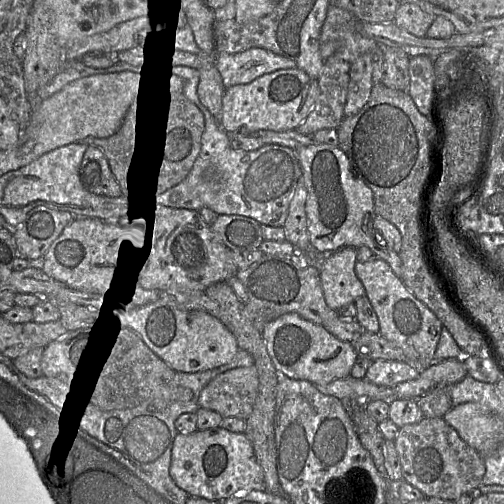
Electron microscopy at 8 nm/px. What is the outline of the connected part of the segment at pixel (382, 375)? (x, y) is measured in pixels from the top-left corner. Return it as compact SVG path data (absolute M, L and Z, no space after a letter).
M375 360L369 366L365 379L375 385L394 387L398 383L416 379L421 370L406 361Z

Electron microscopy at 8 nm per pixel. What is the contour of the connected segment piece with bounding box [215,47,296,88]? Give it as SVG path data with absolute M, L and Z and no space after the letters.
M256 47L235 54L217 53L215 65L226 88L248 84L276 70L296 68L293 60Z

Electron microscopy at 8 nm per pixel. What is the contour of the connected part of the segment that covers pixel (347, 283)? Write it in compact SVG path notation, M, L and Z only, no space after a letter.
M344 247L331 253L320 266L324 299L335 311L365 296L365 288L355 273L356 257L356 248Z

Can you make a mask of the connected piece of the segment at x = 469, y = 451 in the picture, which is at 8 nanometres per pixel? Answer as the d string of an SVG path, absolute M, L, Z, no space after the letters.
M423 417L419 422L400 427L394 440L402 467L402 478L419 489L425 497L455 501L465 492L478 488L485 474L483 457L464 440L442 417Z

